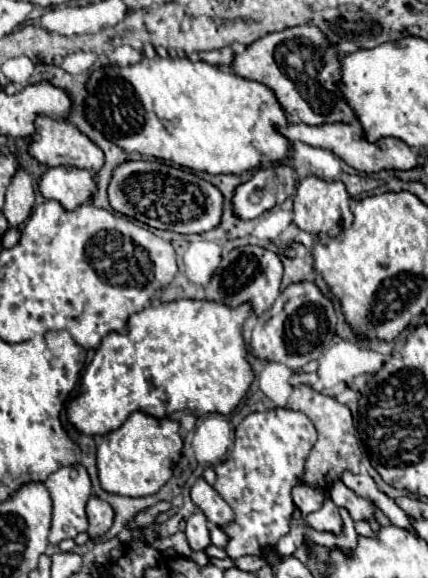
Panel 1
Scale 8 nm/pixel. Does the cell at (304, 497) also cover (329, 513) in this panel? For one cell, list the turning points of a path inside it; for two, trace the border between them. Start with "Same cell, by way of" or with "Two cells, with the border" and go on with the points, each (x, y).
Two cells, with the border (304, 517), (307, 517), (307, 514), (311, 512), (316, 512), (321, 507), (321, 504), (323, 504), (323, 500), (328, 497)

